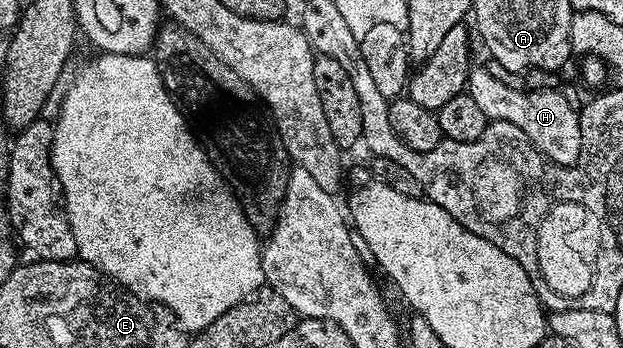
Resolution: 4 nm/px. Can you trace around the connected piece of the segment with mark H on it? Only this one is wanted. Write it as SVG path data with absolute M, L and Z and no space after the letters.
M485 67L471 69L467 74L465 92L485 111L488 121L513 123L521 127L527 138L548 161L558 165L573 165L581 155L581 123L576 106L571 106L561 94L549 89L514 89L505 87L501 79L489 75Z

